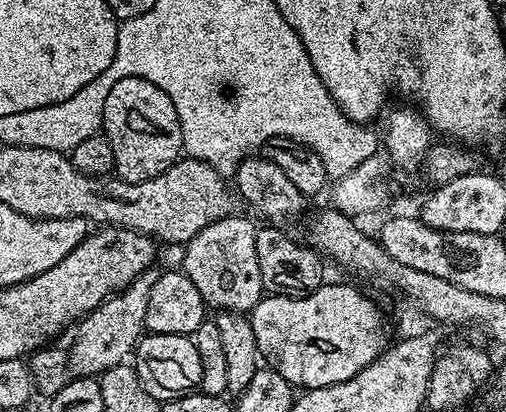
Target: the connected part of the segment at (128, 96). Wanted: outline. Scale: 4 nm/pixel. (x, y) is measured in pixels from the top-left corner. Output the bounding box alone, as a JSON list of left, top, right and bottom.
[101,76,185,184]

